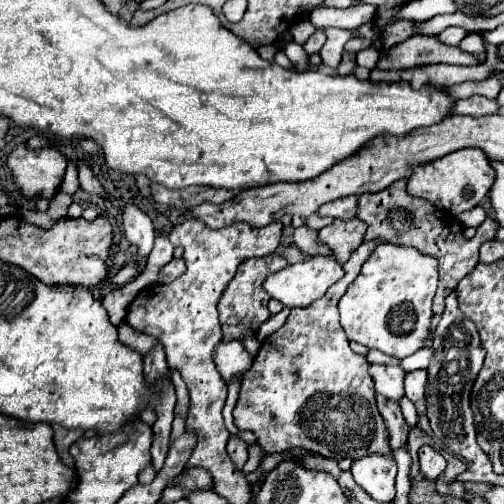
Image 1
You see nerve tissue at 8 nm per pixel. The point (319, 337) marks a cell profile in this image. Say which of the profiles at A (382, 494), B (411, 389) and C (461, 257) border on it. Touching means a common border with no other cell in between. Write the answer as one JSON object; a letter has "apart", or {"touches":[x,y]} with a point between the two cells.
{"A":{"touches":[373,455]},"B":"apart","C":{"touches":[375,238]}}

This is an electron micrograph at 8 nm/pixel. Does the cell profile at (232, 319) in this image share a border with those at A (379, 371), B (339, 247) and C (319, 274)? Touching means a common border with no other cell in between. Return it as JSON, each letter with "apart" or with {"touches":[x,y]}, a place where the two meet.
{"A":"apart","B":"apart","C":{"touches":[267,276]}}

